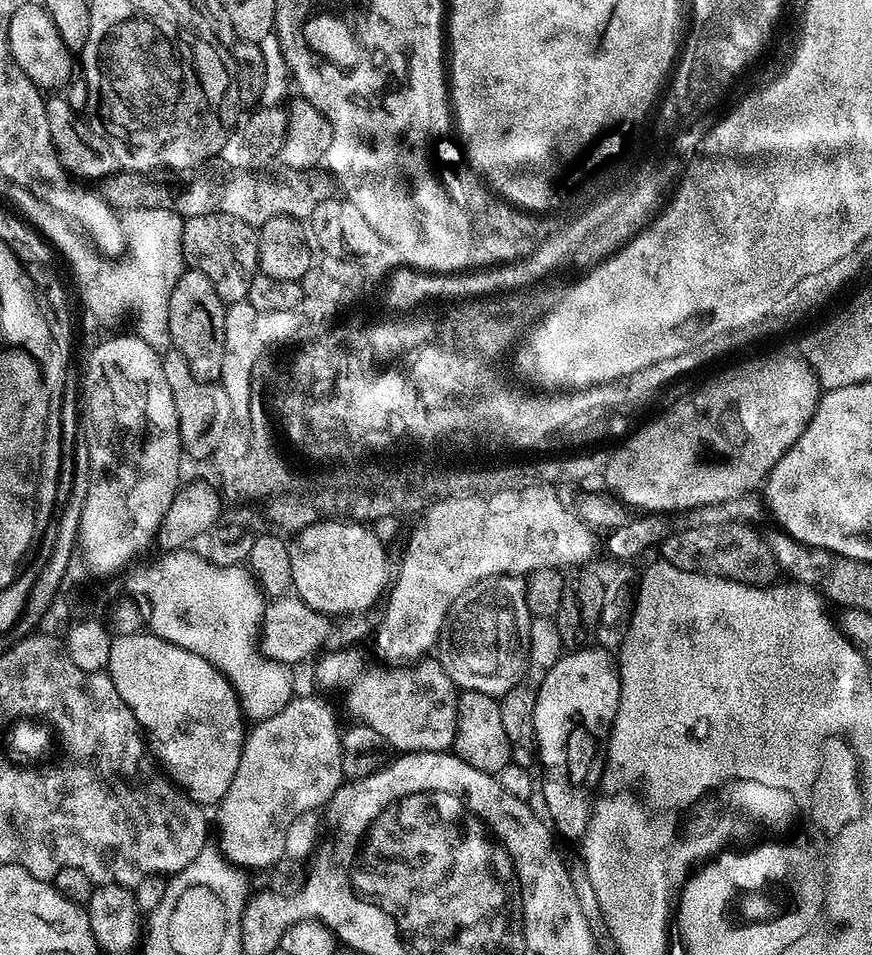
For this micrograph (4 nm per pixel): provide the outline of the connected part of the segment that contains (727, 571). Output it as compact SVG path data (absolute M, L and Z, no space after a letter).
M700 524L697 528L669 531L658 545L659 559L687 572L726 578L743 584L771 584L777 579L778 565L771 543L748 524Z

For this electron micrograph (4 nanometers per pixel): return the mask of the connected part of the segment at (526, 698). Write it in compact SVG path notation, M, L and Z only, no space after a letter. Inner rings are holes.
M533 616L532 625L528 631L528 670L527 675L532 676L532 684L521 682L515 684L505 696L499 697L502 710L502 726L506 729L506 738L510 738L512 747L512 763L531 769L537 763L536 731L534 730L534 706L536 695L540 689L542 678L564 655L566 649L562 642L562 634L558 634L555 619L550 616Z

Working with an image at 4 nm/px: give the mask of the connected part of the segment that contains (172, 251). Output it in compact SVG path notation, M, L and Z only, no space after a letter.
M134 208L127 211L123 217L125 231L128 234L126 252L132 256L132 264L128 268L120 268L120 288L124 288L123 301L131 305L138 316L138 334L155 352L163 353L172 347L170 330L168 329L168 303L170 294L186 271L184 255L182 254L182 230L185 218L166 208Z

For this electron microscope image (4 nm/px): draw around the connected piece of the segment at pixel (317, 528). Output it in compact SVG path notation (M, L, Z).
M326 520L324 523L306 526L291 537L290 574L295 595L304 600L307 607L323 612L329 618L341 618L352 613L367 613L376 599L385 595L390 584L388 552L386 544L375 536L371 527L363 523L349 523L342 520Z

